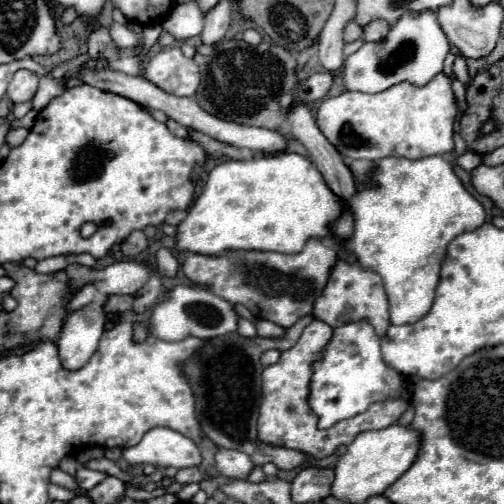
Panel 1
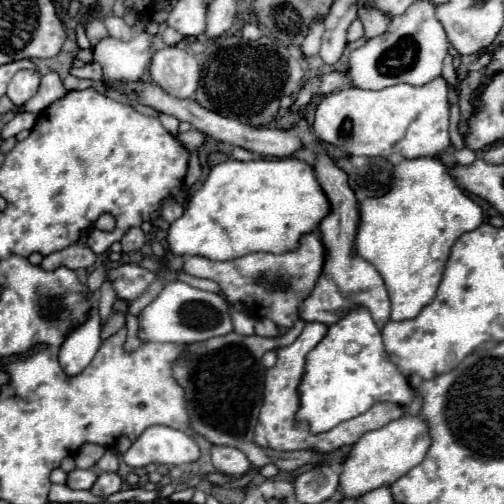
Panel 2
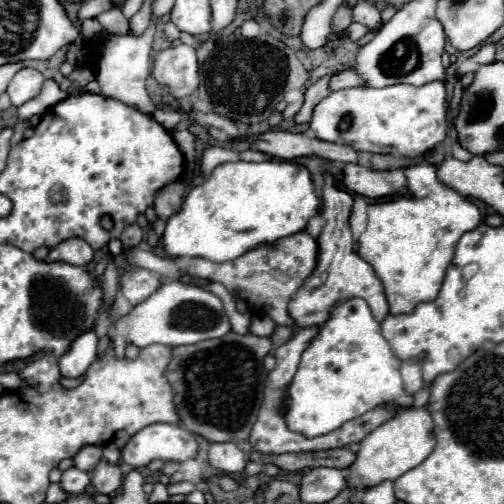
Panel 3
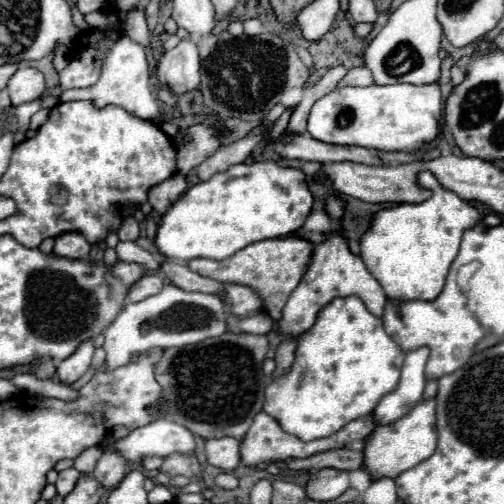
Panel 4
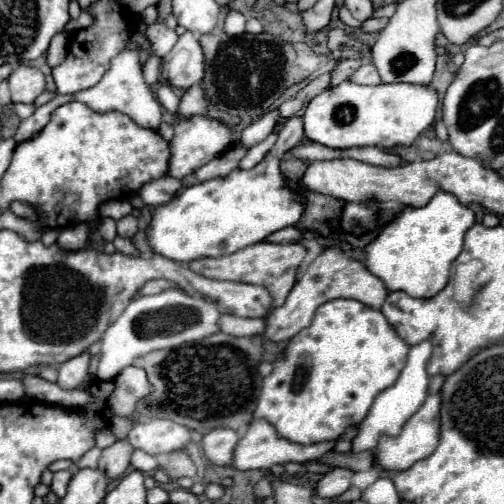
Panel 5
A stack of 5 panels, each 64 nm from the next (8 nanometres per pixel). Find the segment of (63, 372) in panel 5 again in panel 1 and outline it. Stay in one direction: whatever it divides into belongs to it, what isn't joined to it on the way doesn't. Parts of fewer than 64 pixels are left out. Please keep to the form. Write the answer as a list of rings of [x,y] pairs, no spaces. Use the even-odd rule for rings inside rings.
[[[88,304],[72,312],[58,338],[60,362],[66,370],[80,370],[96,352],[104,332],[106,314],[100,304]]]

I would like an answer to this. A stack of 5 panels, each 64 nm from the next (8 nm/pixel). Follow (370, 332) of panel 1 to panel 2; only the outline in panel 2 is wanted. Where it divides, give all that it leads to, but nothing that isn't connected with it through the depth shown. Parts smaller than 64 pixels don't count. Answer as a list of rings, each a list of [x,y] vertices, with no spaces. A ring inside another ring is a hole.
[[[356,306],[336,324],[330,324],[324,340],[308,352],[298,386],[300,408],[296,412],[296,422],[306,422],[312,434],[320,434],[344,420],[364,414],[378,402],[394,402],[408,408],[414,394],[406,376],[388,360],[380,330],[370,312],[364,306]]]

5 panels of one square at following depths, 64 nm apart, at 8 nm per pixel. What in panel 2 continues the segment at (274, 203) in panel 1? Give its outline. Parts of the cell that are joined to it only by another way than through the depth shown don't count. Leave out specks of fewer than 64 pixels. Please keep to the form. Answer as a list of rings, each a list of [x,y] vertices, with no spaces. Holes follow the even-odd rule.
[[[272,158],[272,164],[226,160],[214,166],[206,182],[188,198],[184,214],[170,224],[168,246],[178,256],[204,256],[208,260],[234,260],[248,252],[288,252],[298,248],[300,236],[312,232],[330,212],[328,198],[320,190],[314,168],[296,158]]]

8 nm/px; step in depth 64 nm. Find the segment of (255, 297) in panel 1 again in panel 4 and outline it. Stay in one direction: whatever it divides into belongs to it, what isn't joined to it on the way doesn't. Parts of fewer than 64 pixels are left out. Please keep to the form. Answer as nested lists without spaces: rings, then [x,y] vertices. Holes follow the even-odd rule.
[[[290,236],[290,238],[274,238],[274,240],[262,240],[256,244],[250,244],[236,252],[230,258],[224,260],[208,260],[208,258],[194,258],[190,260],[190,270],[214,278],[218,282],[234,282],[234,284],[246,284],[260,292],[264,300],[264,310],[272,320],[280,318],[280,310],[290,296],[290,292],[298,286],[302,274],[308,268],[310,262],[310,244],[302,238]]]

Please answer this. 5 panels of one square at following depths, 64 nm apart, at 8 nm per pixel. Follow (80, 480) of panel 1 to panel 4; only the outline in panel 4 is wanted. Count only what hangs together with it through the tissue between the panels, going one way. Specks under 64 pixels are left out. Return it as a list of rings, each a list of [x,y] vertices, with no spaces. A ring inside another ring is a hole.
[[[70,468],[70,470],[64,470],[64,472],[60,472],[58,474],[58,480],[56,480],[56,492],[60,494],[60,496],[66,496],[66,494],[70,494],[72,492],[72,488],[74,488],[74,484],[78,482],[78,478],[80,478],[80,472],[76,470],[76,468]]]

